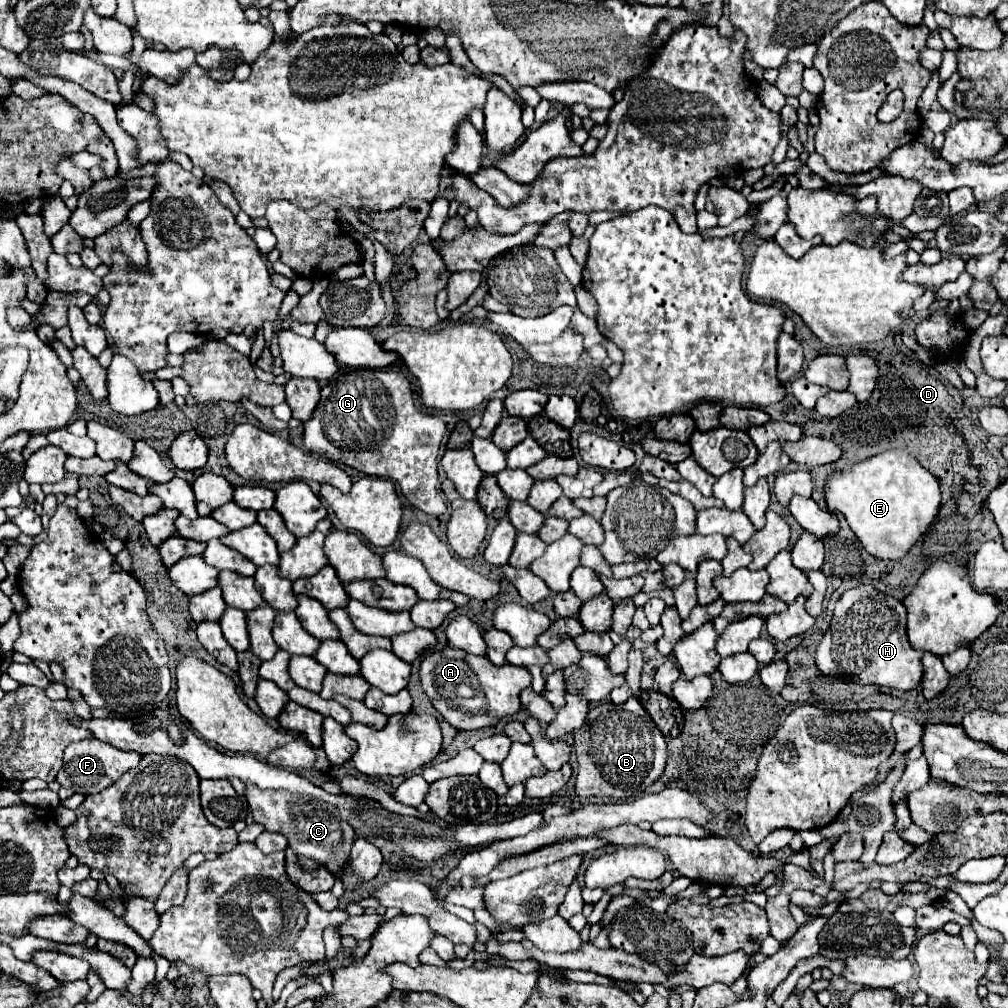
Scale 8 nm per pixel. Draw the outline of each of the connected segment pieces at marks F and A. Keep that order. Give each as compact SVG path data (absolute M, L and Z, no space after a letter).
M95 737L75 741L65 749L63 767L57 773L57 783L61 787L69 787L69 789L73 789L75 793L81 793L81 795L95 795L95 793L103 791L105 787L113 785L127 769L137 767L139 759L141 759L139 753L119 751L119 749L111 747L109 743L103 743L103 741L95 739Z
M447 645L445 649L423 657L419 677L421 677L423 691L431 699L433 707L445 717L445 721L449 721L449 725L453 725L459 731L473 731L473 729L495 725L497 721L517 713L521 709L519 693L525 687L531 685L537 693L543 691L545 679L541 675L541 667L547 661L549 657L545 649L539 645L533 645L533 647L513 645L507 651L507 663L511 665L493 665L481 655L471 655L471 653L465 653L463 649L455 649Z

